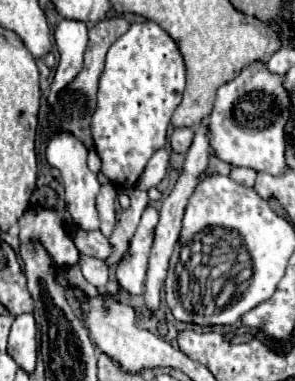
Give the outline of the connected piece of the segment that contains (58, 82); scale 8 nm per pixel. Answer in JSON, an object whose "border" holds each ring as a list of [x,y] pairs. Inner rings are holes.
{"border":[[[61,20],[55,28],[55,42],[59,48],[59,66],[51,84],[49,102],[55,102],[59,90],[67,86],[83,68],[83,52],[87,46],[87,24],[79,20]]]}

